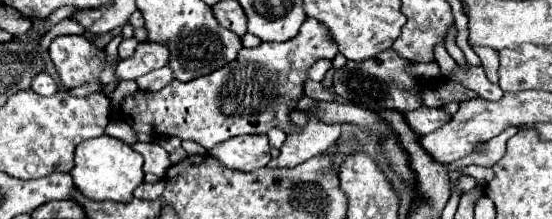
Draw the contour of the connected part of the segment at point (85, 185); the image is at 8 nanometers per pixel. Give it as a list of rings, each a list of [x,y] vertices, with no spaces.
[[[98,136],[78,144],[76,148],[76,166],[70,170],[76,188],[90,200],[112,200],[112,202],[130,202],[134,198],[134,188],[144,182],[142,156],[128,144],[112,136]]]

